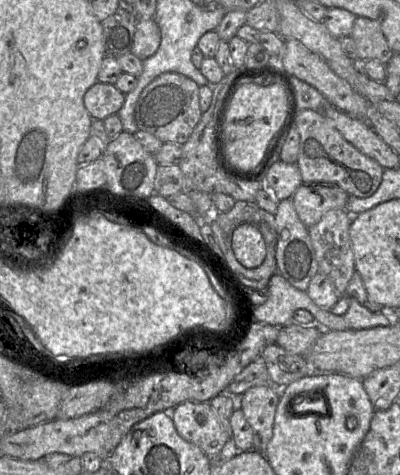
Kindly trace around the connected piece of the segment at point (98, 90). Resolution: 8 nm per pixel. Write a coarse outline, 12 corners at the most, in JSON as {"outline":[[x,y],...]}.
{"outline":[[98,81],[86,91],[92,119],[118,113],[125,97],[114,84]]}

